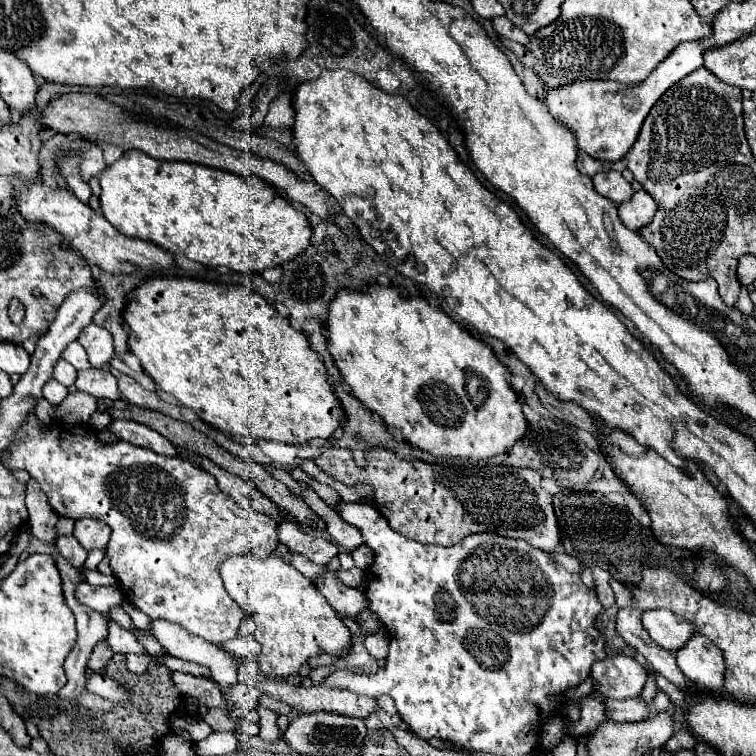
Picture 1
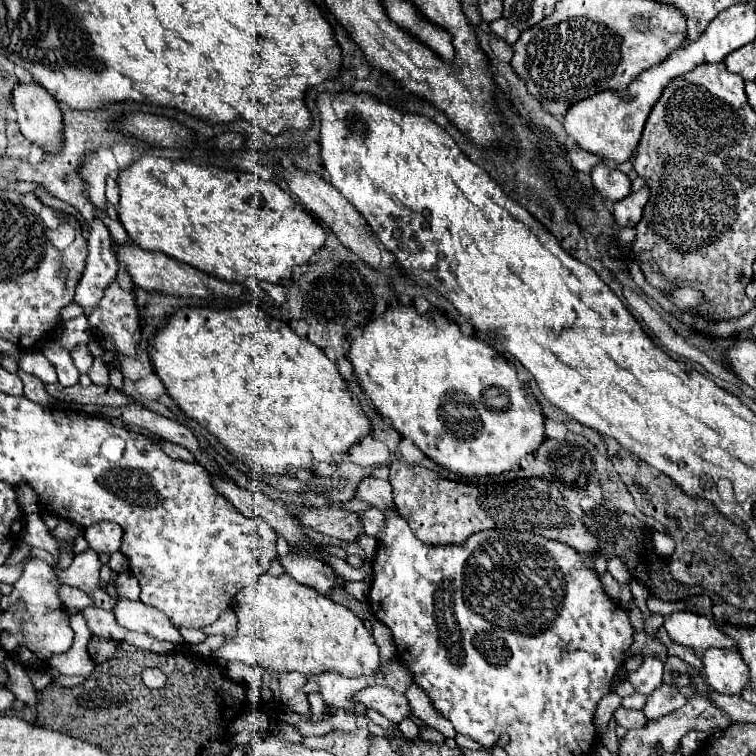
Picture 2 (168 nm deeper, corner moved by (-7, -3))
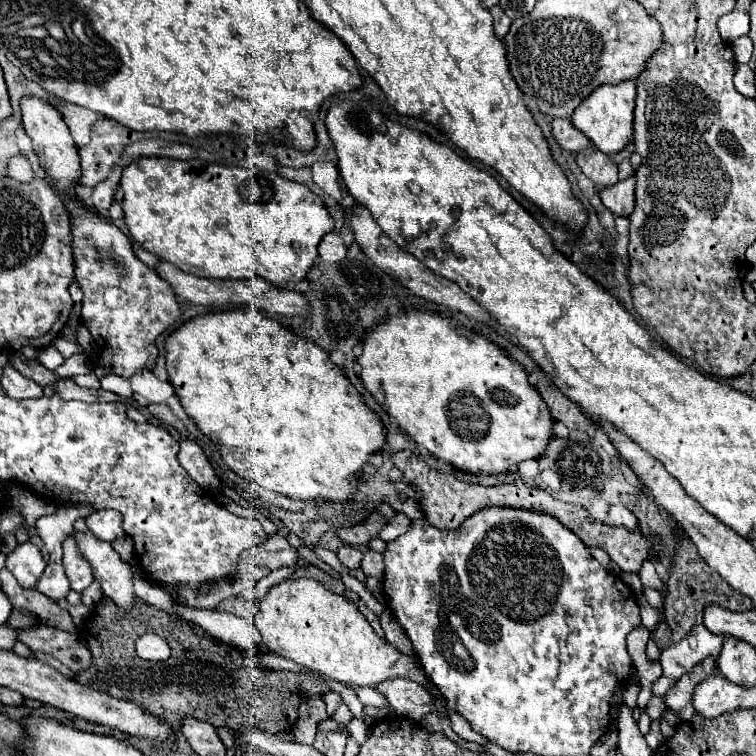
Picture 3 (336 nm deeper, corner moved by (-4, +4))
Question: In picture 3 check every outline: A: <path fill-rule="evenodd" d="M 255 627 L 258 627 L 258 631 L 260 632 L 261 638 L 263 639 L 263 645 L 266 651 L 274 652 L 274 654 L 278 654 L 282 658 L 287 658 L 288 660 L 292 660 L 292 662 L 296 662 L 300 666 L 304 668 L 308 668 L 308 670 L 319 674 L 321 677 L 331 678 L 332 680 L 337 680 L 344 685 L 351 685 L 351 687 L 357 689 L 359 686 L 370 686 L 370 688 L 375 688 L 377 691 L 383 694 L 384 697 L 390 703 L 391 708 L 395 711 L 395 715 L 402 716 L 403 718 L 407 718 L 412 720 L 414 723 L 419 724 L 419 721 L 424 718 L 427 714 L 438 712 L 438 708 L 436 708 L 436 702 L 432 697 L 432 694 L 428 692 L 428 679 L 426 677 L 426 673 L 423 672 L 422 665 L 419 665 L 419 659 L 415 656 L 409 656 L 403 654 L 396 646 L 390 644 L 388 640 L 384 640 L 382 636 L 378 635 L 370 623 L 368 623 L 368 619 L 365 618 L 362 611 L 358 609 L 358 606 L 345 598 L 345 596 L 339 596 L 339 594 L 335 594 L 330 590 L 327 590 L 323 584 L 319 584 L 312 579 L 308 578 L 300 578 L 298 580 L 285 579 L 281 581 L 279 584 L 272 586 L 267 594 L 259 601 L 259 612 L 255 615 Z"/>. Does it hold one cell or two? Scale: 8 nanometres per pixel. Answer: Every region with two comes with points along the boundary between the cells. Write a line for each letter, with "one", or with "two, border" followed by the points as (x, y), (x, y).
A: two, border (426, 686), (411, 679), (396, 677), (381, 681), (374, 687)

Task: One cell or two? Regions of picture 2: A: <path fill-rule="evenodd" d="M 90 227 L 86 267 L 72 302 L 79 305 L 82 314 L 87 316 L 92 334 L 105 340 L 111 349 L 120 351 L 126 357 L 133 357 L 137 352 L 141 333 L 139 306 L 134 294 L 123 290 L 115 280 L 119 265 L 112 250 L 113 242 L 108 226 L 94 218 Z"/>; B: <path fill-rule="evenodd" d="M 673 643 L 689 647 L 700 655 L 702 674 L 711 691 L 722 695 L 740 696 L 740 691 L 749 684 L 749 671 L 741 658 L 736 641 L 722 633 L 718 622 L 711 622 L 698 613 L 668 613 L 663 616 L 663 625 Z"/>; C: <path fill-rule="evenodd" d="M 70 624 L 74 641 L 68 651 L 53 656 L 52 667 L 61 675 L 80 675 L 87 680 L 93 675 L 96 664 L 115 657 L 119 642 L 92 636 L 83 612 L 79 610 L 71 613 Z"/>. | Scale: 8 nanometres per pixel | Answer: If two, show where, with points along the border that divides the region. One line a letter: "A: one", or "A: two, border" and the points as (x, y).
A: two, border (114, 279), (106, 287), (95, 309), (88, 317)
B: two, border (736, 648), (712, 646), (699, 654)
C: two, border (92, 636), (89, 639), (87, 650), (90, 657), (96, 663)

